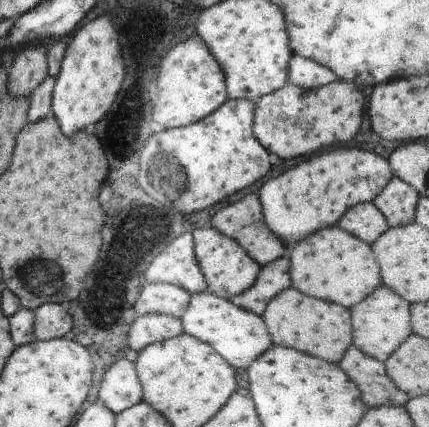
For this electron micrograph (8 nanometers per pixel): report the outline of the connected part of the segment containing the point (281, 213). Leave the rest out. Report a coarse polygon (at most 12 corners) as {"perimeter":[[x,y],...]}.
{"perimeter":[[332,149],[264,183],[264,223],[291,248],[372,202],[393,173]]}

